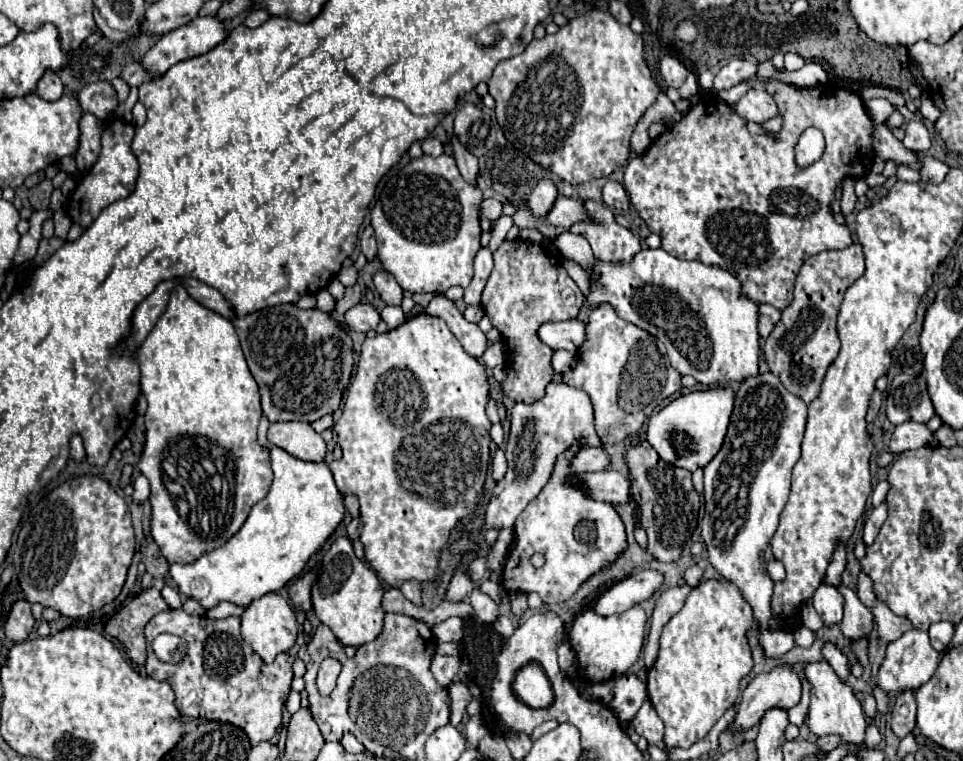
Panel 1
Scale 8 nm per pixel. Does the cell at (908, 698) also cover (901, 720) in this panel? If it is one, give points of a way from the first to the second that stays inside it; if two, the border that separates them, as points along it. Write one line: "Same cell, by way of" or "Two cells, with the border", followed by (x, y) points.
Same cell, by way of (912, 713), (903, 721)

